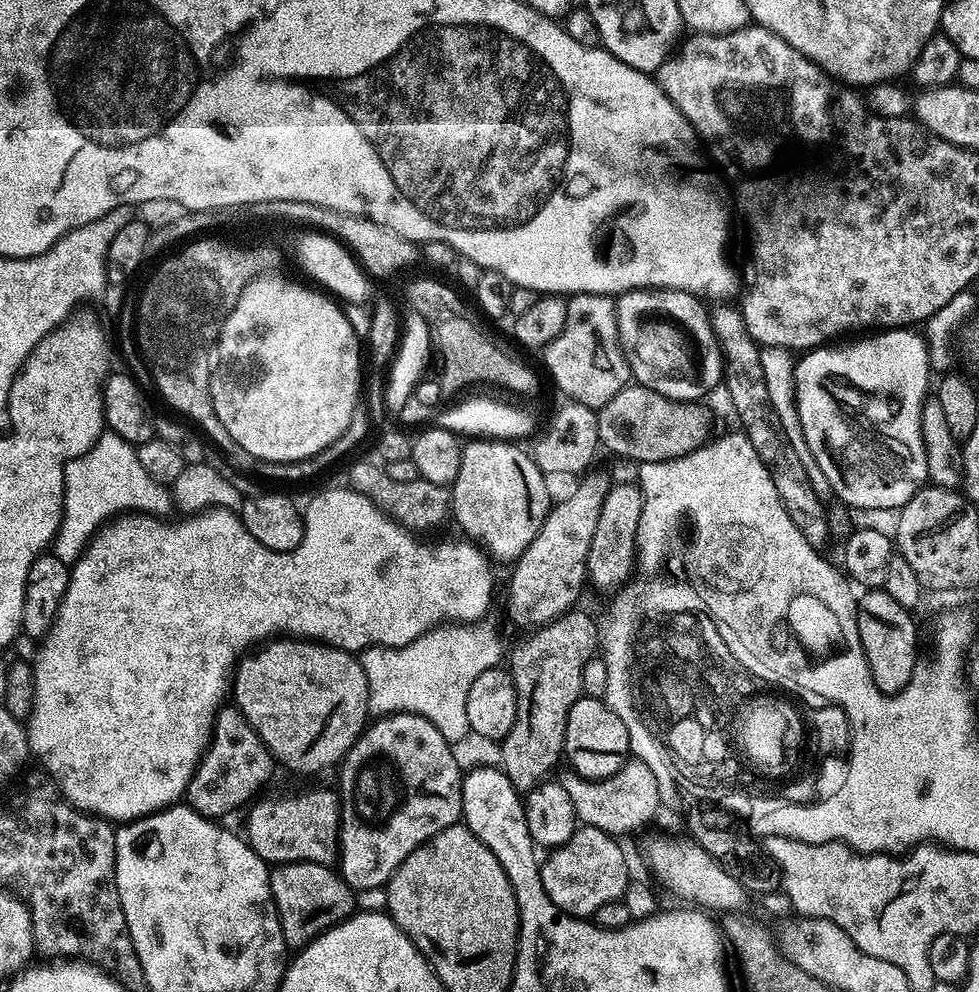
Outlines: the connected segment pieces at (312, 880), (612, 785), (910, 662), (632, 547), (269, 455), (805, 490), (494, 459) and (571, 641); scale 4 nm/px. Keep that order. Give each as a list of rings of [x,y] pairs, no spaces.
[[[306,862],[282,864],[273,867],[270,875],[276,913],[280,915],[284,943],[289,949],[303,948],[314,937],[321,936],[327,928],[347,920],[357,907],[353,889],[349,888],[339,871],[333,870],[329,865]]]
[[[627,759],[623,767],[610,777],[593,780],[566,770],[558,783],[570,796],[577,821],[585,827],[600,829],[608,835],[623,836],[646,825],[661,809],[658,782],[641,760]]]
[[[870,588],[856,596],[856,625],[864,660],[874,678],[874,686],[887,696],[902,691],[916,668],[916,624],[912,615],[904,605],[890,598],[883,588]]]
[[[613,483],[602,502],[602,514],[598,514],[598,526],[594,526],[594,538],[590,538],[588,551],[588,575],[600,588],[615,589],[633,575],[636,562],[636,534],[639,518],[642,516],[644,494],[639,483]]]
[[[257,274],[242,290],[234,310],[228,312],[224,325],[220,331],[220,339],[216,341],[214,349],[214,363],[212,366],[212,379],[208,382],[210,398],[214,402],[214,414],[222,426],[226,426],[230,438],[234,438],[237,449],[252,456],[253,461],[269,460],[270,462],[294,462],[305,460],[318,454],[330,442],[334,442],[347,430],[352,417],[357,415],[356,399],[362,396],[362,378],[360,382],[360,344],[354,326],[350,326],[348,313],[343,307],[339,308],[337,301],[331,295],[317,290],[315,287],[307,288],[288,276],[264,276]]]
[[[728,306],[713,307],[710,312],[712,328],[716,332],[716,341],[720,343],[720,350],[724,357],[722,388],[728,391],[728,400],[732,403],[732,408],[736,411],[741,426],[744,427],[741,428],[742,434],[750,442],[750,446],[754,446],[754,454],[758,454],[758,458],[762,458],[762,466],[766,466],[766,470],[770,474],[770,482],[774,482],[774,490],[778,490],[778,498],[782,502],[786,514],[790,514],[794,526],[798,526],[798,530],[802,530],[802,538],[806,538],[806,542],[810,542],[810,546],[814,546],[818,550],[823,549],[823,544],[828,540],[828,516],[824,513],[825,501],[814,494],[809,475],[806,474],[805,467],[801,463],[801,449],[799,447],[796,449],[792,445],[792,440],[788,437],[783,422],[780,421],[783,420],[781,413],[777,412],[772,405],[770,391],[767,389],[766,360],[762,355],[761,345],[752,339],[750,330],[746,330],[744,315],[741,314],[739,307],[724,307]]]
[[[469,439],[462,447],[462,466],[458,470],[458,478],[454,478],[454,482],[450,486],[450,495],[452,497],[451,515],[456,516],[456,520],[460,523],[460,528],[465,532],[469,541],[475,542],[493,561],[508,560],[514,562],[526,550],[526,546],[530,546],[530,542],[534,542],[534,534],[538,534],[538,530],[542,530],[542,522],[546,522],[548,510],[550,507],[550,499],[548,500],[548,484],[545,473],[541,472],[536,461],[532,459],[527,451],[523,452],[515,443],[505,442],[496,439]]]
[[[569,610],[563,616],[552,620],[548,624],[541,624],[539,628],[529,631],[528,636],[512,652],[510,671],[512,681],[516,687],[518,710],[514,718],[514,726],[510,726],[510,734],[506,734],[500,748],[499,767],[510,778],[517,792],[527,794],[533,788],[545,783],[549,779],[548,771],[561,762],[564,752],[564,731],[566,730],[567,715],[574,702],[582,695],[582,666],[591,656],[598,652],[598,624],[592,621],[584,612]]]

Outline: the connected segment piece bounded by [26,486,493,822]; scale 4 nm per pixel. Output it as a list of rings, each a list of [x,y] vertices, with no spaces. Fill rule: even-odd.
[[[350,486],[343,487],[328,488],[308,505],[303,505],[304,537],[293,552],[275,552],[262,546],[231,508],[205,508],[203,512],[185,515],[177,524],[167,524],[167,519],[151,514],[120,514],[89,540],[80,559],[71,565],[70,582],[52,628],[39,641],[40,649],[32,664],[34,706],[26,721],[31,755],[40,759],[39,767],[55,780],[64,798],[74,807],[109,822],[131,822],[177,803],[187,793],[188,783],[200,765],[200,757],[208,750],[216,714],[225,707],[227,700],[224,699],[227,696],[229,699],[234,684],[236,665],[249,649],[263,645],[269,638],[315,640],[329,644],[331,648],[360,654],[373,646],[401,648],[445,622],[480,622],[487,617],[484,615],[492,604],[493,565],[475,543],[436,544],[431,548],[420,541],[423,539],[385,516],[370,498]]]

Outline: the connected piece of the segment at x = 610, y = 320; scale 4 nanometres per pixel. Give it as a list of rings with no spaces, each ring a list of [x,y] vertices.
[[[589,292],[575,293],[568,300],[566,326],[562,334],[543,349],[544,364],[554,383],[569,401],[581,404],[586,410],[598,410],[627,388],[630,383],[628,363],[620,348],[616,325],[616,301],[611,296]]]

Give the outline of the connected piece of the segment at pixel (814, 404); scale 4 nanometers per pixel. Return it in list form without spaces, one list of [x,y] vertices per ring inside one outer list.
[[[901,326],[891,330],[880,330],[875,334],[864,334],[861,340],[852,340],[849,344],[840,344],[837,348],[832,348],[833,346],[821,346],[818,348],[813,348],[811,350],[805,351],[804,356],[795,361],[795,391],[796,391],[796,406],[794,409],[794,416],[797,416],[800,419],[800,432],[804,435],[804,444],[803,447],[806,449],[806,452],[814,456],[814,465],[819,468],[820,473],[826,474],[826,479],[832,491],[834,493],[835,499],[845,500],[848,504],[853,504],[856,508],[893,508],[893,510],[899,510],[904,507],[906,502],[910,502],[910,498],[920,487],[927,485],[929,483],[928,478],[928,467],[926,466],[926,450],[924,449],[924,439],[922,438],[922,430],[920,429],[920,413],[924,411],[924,401],[930,392],[930,384],[928,388],[928,376],[930,377],[930,369],[928,362],[928,348],[925,342],[925,339],[921,336],[921,333],[916,330],[913,330],[908,326]]]

